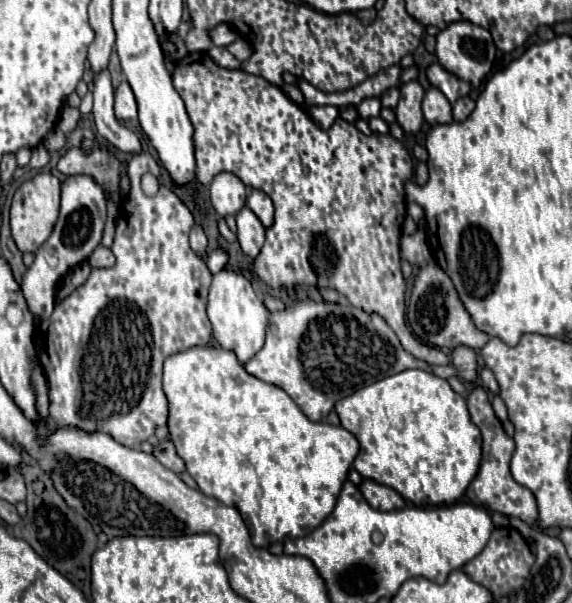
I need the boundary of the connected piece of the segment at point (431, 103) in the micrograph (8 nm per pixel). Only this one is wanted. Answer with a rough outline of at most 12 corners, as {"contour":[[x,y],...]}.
{"contour":[[436,87],[426,91],[422,113],[430,125],[454,121],[450,101]]}

